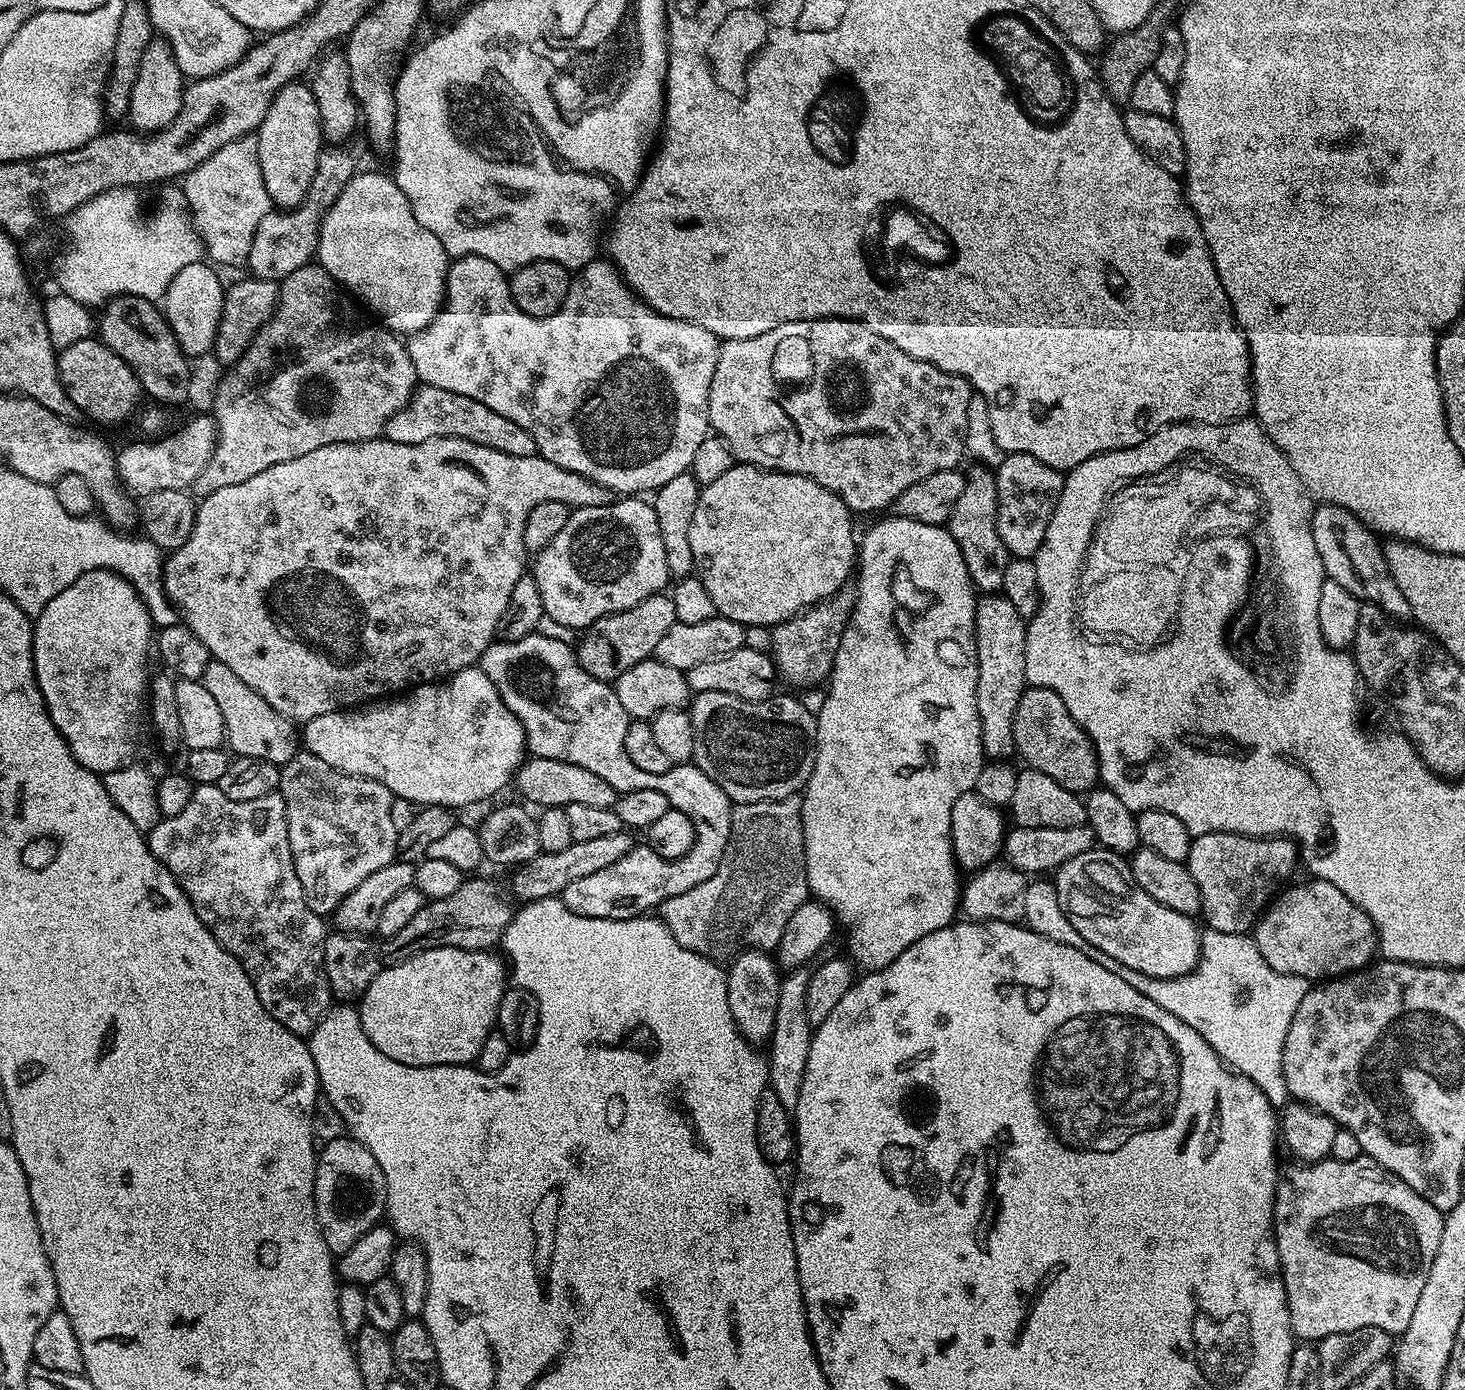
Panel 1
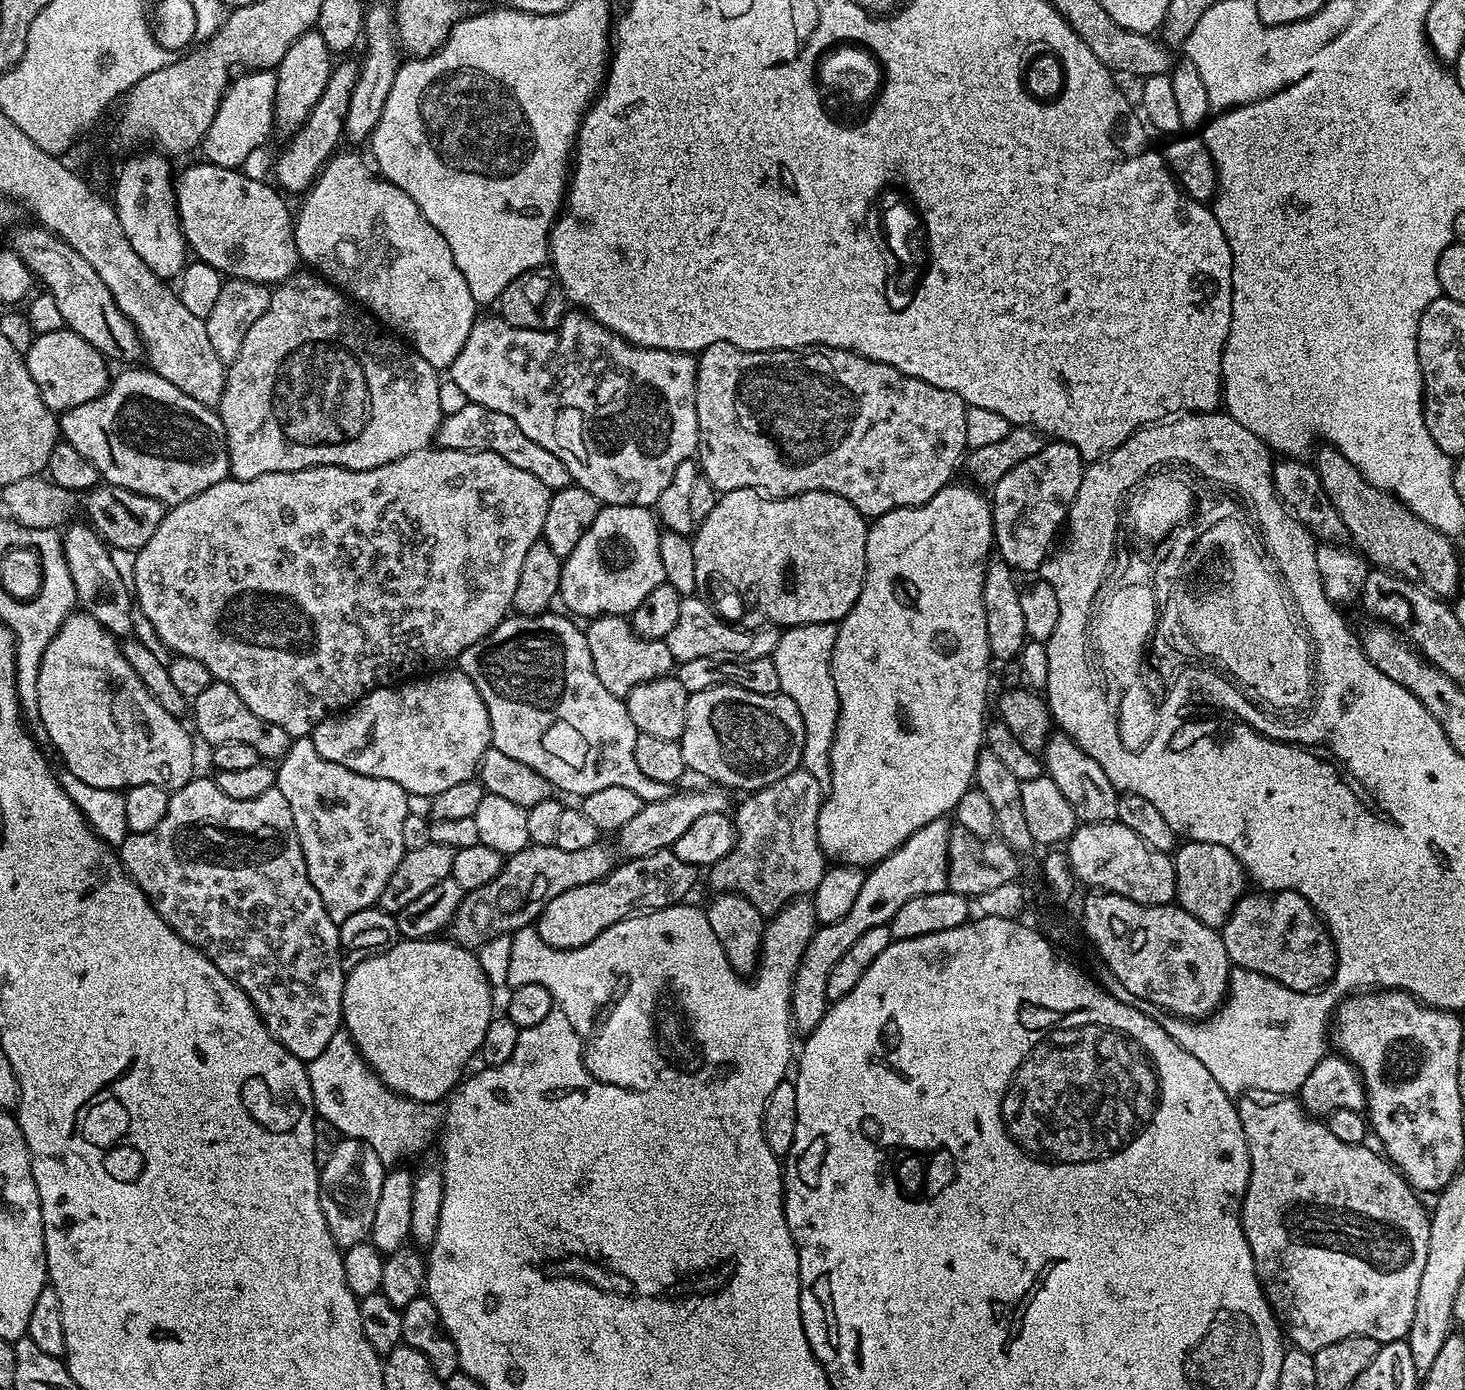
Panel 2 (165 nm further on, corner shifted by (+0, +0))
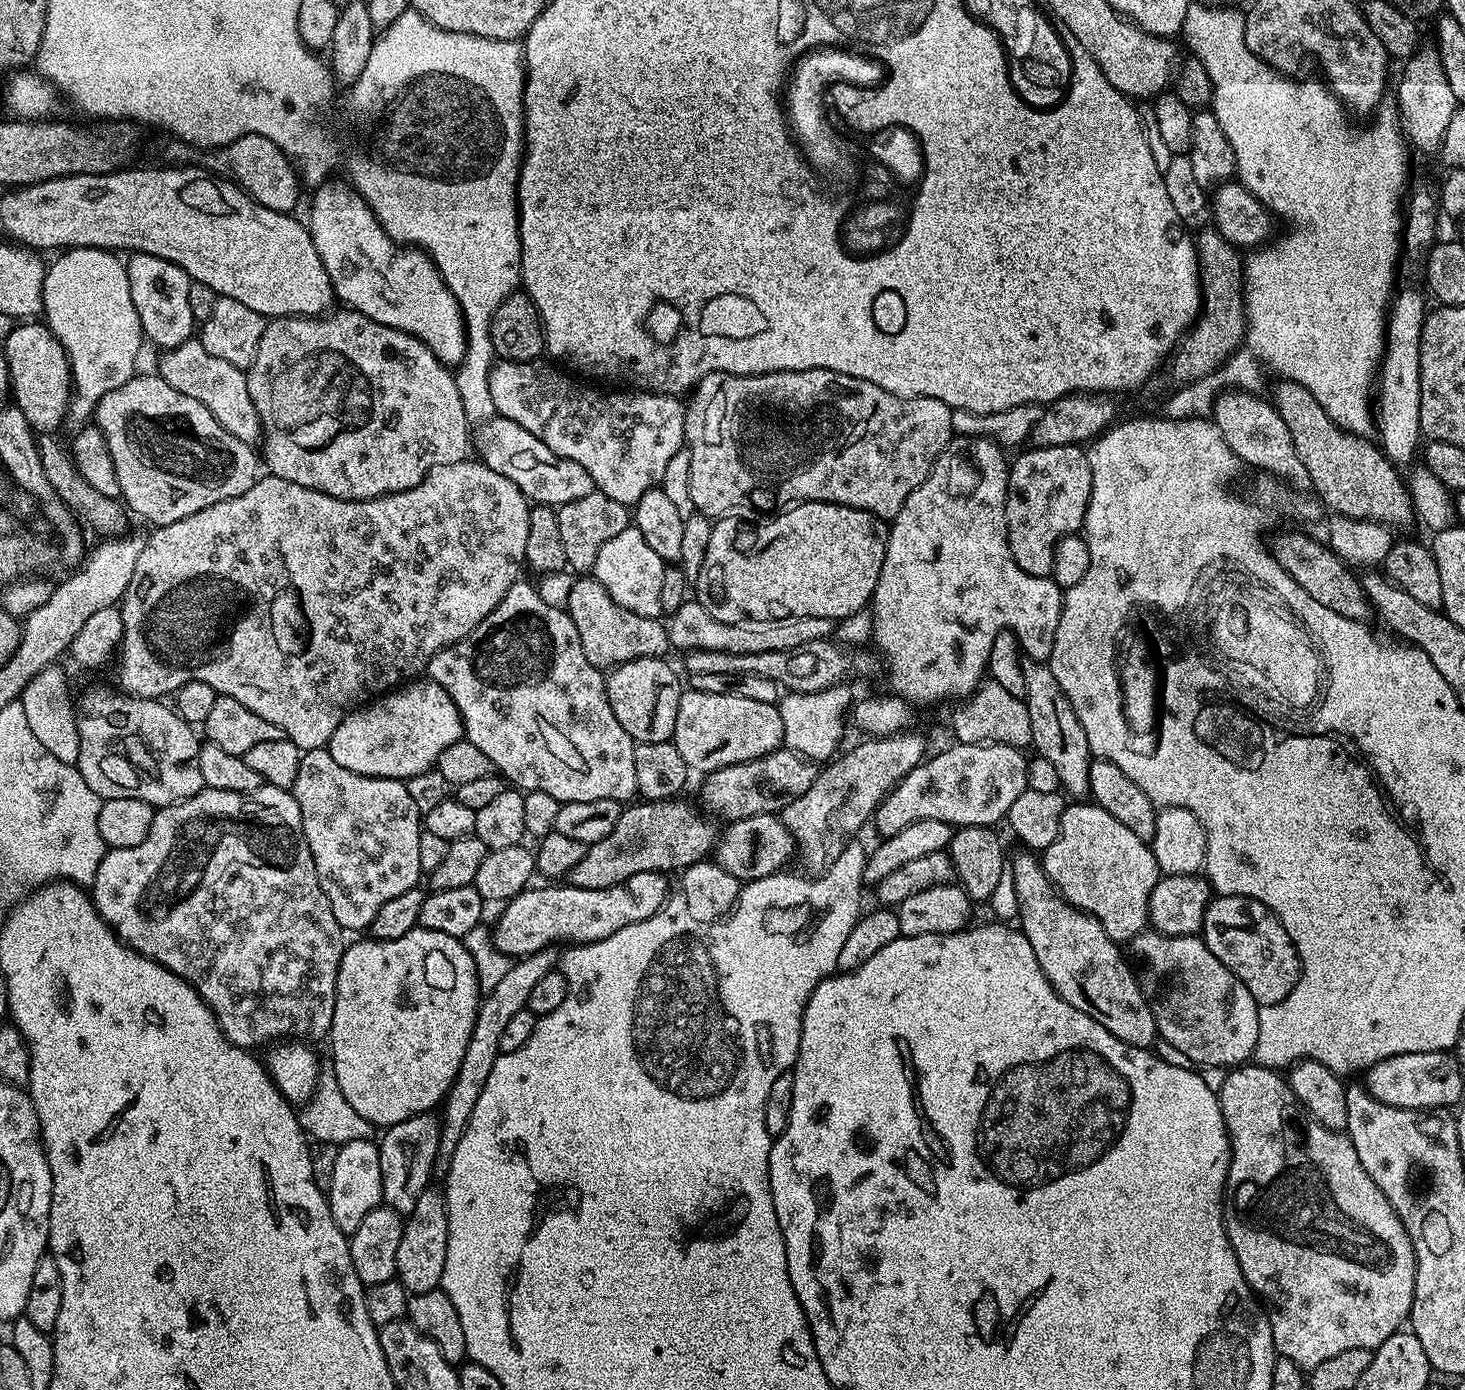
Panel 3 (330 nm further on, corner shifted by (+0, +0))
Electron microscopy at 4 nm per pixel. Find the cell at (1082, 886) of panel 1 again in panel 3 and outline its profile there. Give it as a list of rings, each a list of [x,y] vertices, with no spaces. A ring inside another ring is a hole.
[[[1145,930],[1130,941],[1132,952],[1140,956],[1148,972],[1160,983],[1160,993],[1151,1001],[1152,1012],[1156,1016],[1157,1025],[1173,1024],[1180,1028],[1178,1047],[1185,1061],[1200,1068],[1223,1068],[1231,1070],[1244,1066],[1255,1057],[1258,1046],[1258,1014],[1261,1005],[1257,1004],[1254,994],[1242,986],[1242,982],[1210,950],[1204,945],[1199,935],[1195,936],[1163,936],[1155,930]]]

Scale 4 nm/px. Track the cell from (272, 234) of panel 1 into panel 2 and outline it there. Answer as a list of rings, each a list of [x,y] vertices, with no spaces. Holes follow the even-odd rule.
[[[391,3],[376,4],[367,9],[364,14],[364,61],[359,61],[358,71],[356,73],[356,85],[354,86],[354,94],[350,96],[350,106],[346,110],[346,118],[344,119],[344,136],[352,144],[360,144],[371,137],[374,126],[378,126],[378,122],[382,118],[382,106],[386,106],[386,98],[390,94],[390,86],[394,86],[394,78],[396,72],[400,69],[401,57],[396,57],[398,53],[398,37],[396,34],[396,17],[394,8]]]

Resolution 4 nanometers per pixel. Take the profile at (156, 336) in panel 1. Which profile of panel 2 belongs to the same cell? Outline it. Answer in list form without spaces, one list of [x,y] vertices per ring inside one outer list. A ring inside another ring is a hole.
[[[43,226],[35,227],[22,229],[16,237],[13,235],[11,237],[11,240],[13,239],[11,247],[24,259],[24,264],[30,269],[33,277],[39,283],[41,280],[44,283],[43,287],[54,298],[58,311],[62,313],[64,327],[81,336],[86,342],[90,342],[90,346],[98,349],[109,361],[139,361],[136,359],[139,356],[141,359],[146,352],[145,346],[140,340],[140,335],[136,333],[136,328],[130,322],[130,318],[126,318],[126,314],[122,314],[122,310],[118,310],[118,306],[114,302],[114,294],[110,294],[110,290],[106,290],[106,282],[102,282],[102,278],[98,278],[98,273],[94,270],[94,266],[90,266],[90,262],[86,262],[86,258],[82,258],[82,254],[75,252],[56,233],[49,232]]]

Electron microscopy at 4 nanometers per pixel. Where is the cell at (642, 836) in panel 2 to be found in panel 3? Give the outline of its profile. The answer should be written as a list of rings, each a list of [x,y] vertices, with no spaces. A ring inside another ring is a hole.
[[[781,746],[762,758],[722,766],[718,770],[707,773],[701,779],[704,781],[700,784],[701,801],[699,800],[699,803],[709,813],[717,812],[718,815],[725,816],[725,821],[728,822],[750,818],[754,814],[767,812],[780,814],[783,813],[784,807],[794,802],[794,798],[810,790],[817,775],[818,768],[813,761]]]

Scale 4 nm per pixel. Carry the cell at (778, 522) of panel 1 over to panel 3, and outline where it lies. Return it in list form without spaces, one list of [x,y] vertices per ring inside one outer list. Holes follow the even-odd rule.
[[[823,500],[796,502],[787,510],[780,510],[769,516],[772,517],[762,521],[761,524],[751,524],[748,520],[739,520],[739,515],[729,514],[719,517],[712,525],[710,546],[706,546],[706,558],[702,562],[702,570],[694,581],[694,596],[705,610],[714,614],[714,618],[718,618],[718,622],[743,624],[753,620],[770,620],[786,615],[813,616],[814,618],[826,618],[833,622],[839,622],[848,615],[854,614],[859,608],[869,607],[874,590],[878,586],[878,574],[882,574],[882,562],[886,558],[888,528],[885,521],[857,508],[847,508],[841,504],[826,504]]]

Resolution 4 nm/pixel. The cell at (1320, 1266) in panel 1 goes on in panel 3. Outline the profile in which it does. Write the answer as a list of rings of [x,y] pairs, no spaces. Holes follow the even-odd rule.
[[[1252,1062],[1247,1066],[1237,1066],[1225,1075],[1218,1093],[1220,1109],[1224,1125],[1228,1131],[1228,1141],[1232,1144],[1232,1161],[1228,1167],[1228,1186],[1224,1193],[1224,1225],[1230,1238],[1230,1246],[1238,1258],[1238,1266],[1246,1278],[1246,1282],[1256,1293],[1263,1309],[1268,1314],[1272,1327],[1274,1346],[1279,1355],[1290,1358],[1298,1367],[1310,1370],[1326,1362],[1326,1358],[1334,1358],[1334,1354],[1342,1354],[1342,1350],[1351,1348],[1375,1349],[1386,1338],[1405,1327],[1412,1314],[1414,1298],[1414,1282],[1416,1281],[1416,1259],[1414,1246],[1398,1218],[1398,1214],[1390,1206],[1386,1194],[1378,1190],[1374,1178],[1362,1170],[1362,1162],[1358,1162],[1358,1150],[1354,1150],[1352,1141],[1344,1132],[1335,1132],[1318,1123],[1307,1110],[1300,1105],[1287,1079],[1279,1071],[1262,1068]]]

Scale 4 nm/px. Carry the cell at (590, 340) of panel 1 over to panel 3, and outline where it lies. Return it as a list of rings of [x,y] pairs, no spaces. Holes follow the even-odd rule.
[[[543,359],[505,360],[493,363],[490,374],[490,398],[494,398],[497,416],[510,418],[518,422],[534,438],[546,442],[554,454],[570,458],[590,474],[595,491],[622,502],[635,506],[646,490],[657,487],[666,474],[666,465],[680,448],[685,447],[684,410],[675,395],[651,390],[632,390],[636,392],[599,392],[596,388],[587,388],[576,380],[571,380],[564,372],[555,368],[557,365],[543,364]]]

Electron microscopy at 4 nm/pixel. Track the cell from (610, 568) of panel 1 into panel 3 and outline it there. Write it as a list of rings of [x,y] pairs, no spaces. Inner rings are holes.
[[[630,526],[626,530],[622,530],[622,534],[610,538],[610,542],[606,542],[606,546],[602,546],[602,550],[598,550],[594,579],[604,587],[606,594],[610,594],[610,598],[614,602],[618,602],[618,606],[622,606],[634,614],[659,617],[662,613],[662,578],[665,567],[666,562],[662,558],[658,558],[658,554],[654,554],[654,550],[650,550],[646,538],[642,538],[642,530]]]

